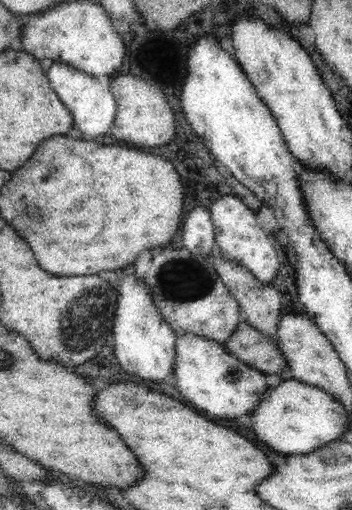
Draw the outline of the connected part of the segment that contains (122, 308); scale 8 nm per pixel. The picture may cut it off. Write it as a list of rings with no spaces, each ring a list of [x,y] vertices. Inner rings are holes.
[[[132,267],[118,269],[122,273],[122,283],[118,285],[118,299],[114,317],[114,339],[116,339],[116,359],[124,373],[136,377],[144,383],[165,383],[166,377],[173,378],[176,363],[177,333],[166,323],[159,309],[154,305],[150,290],[143,279],[136,279]]]

